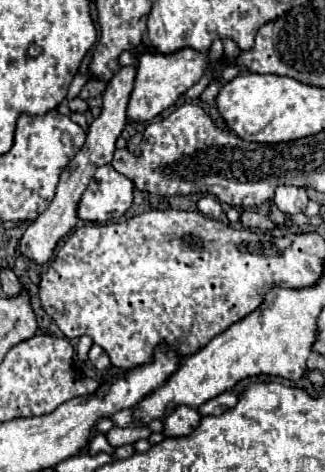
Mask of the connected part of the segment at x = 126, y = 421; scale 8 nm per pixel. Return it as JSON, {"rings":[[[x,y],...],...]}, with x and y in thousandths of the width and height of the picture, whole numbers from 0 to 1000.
{"rings":[[[378,867],[366,875],[354,875],[342,883],[342,892],[360,900],[360,905],[415,905],[409,900],[409,871],[403,867]]]}

